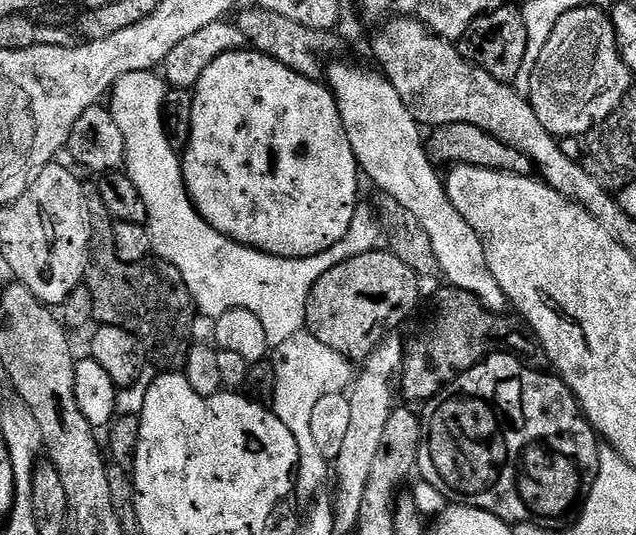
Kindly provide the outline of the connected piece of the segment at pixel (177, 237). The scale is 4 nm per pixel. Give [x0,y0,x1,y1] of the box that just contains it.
[109,72,380,345]

